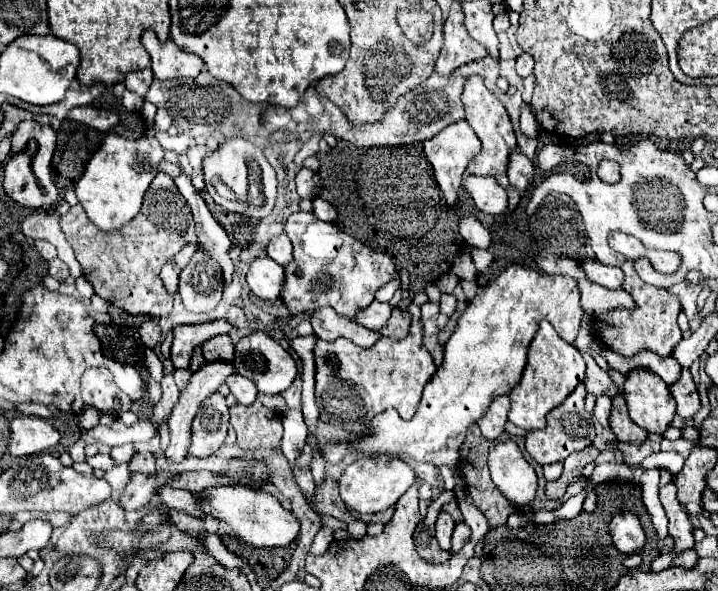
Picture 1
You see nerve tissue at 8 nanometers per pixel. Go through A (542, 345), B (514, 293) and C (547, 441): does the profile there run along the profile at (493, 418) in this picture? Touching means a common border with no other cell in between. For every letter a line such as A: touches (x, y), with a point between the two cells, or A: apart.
A: touches (508, 408)
B: touches (490, 404)
C: apart

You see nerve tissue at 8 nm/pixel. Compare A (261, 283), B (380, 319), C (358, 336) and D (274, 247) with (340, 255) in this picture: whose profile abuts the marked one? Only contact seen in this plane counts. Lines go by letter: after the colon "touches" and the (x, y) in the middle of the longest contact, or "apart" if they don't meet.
A: touches (284, 283)
B: touches (361, 307)
C: touches (334, 311)
D: touches (292, 247)

